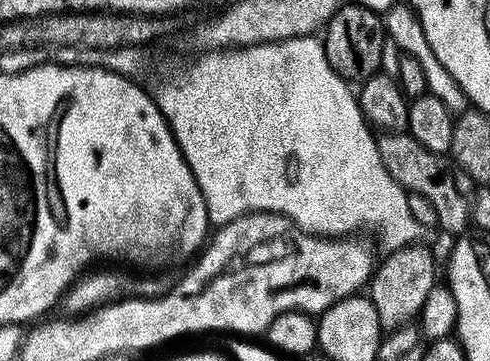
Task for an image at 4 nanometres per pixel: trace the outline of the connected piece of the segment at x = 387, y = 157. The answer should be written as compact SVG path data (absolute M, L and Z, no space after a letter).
M405 131L382 132L376 136L378 158L382 158L382 166L386 166L386 174L403 186L405 192L422 194L438 210L438 225L448 232L460 234L469 227L472 218L472 198L474 182L464 173L459 164L447 155L439 156L434 150L426 150L422 142Z

